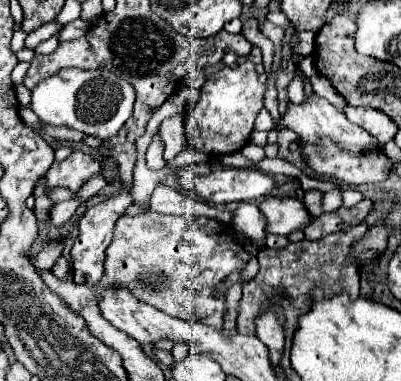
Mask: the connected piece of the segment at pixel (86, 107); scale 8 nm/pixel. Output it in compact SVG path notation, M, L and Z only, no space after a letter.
M63 68L55 76L49 76L41 84L37 84L37 88L31 92L31 110L39 116L39 120L43 124L49 124L49 126L67 126L67 128L83 132L87 136L95 136L95 138L105 140L105 138L115 136L119 132L119 128L131 118L133 100L135 100L133 86L127 84L127 80L121 80L119 76L111 74L109 70Z

